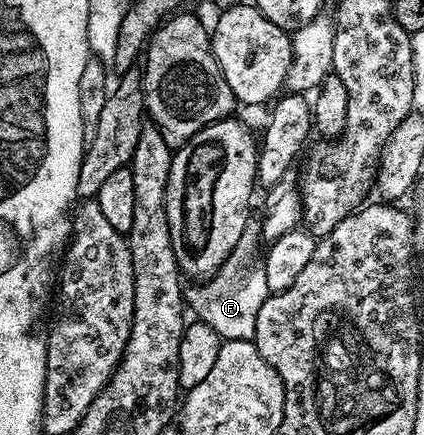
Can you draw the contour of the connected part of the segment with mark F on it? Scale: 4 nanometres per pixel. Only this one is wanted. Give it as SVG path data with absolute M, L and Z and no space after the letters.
M252 210L236 247L226 257L217 273L199 284L193 283L191 287L189 285L184 290L184 302L188 310L192 310L198 320L213 327L220 340L252 341L256 335L258 312L270 296L268 280L265 278L265 217L266 214L262 210Z

